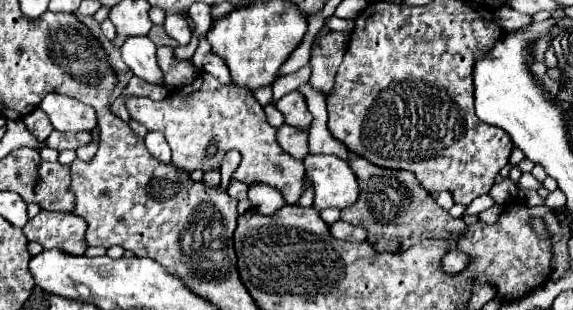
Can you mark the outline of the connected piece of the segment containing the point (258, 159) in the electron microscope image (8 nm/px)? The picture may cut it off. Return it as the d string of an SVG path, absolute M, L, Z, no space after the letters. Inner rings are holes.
M199 73L199 77L181 87L179 91L167 95L161 101L153 101L149 97L125 97L125 107L137 123L145 125L149 131L161 131L173 151L173 165L185 171L201 169L203 173L219 169L223 155L231 149L241 153L241 163L231 173L231 181L241 183L265 183L281 191L287 203L297 203L303 193L305 169L303 161L293 159L289 153L281 149L277 143L277 129L267 123L265 111L253 93L247 89L239 89L237 85L223 85L209 73ZM217 141L217 153L213 159L205 157L205 147Z

